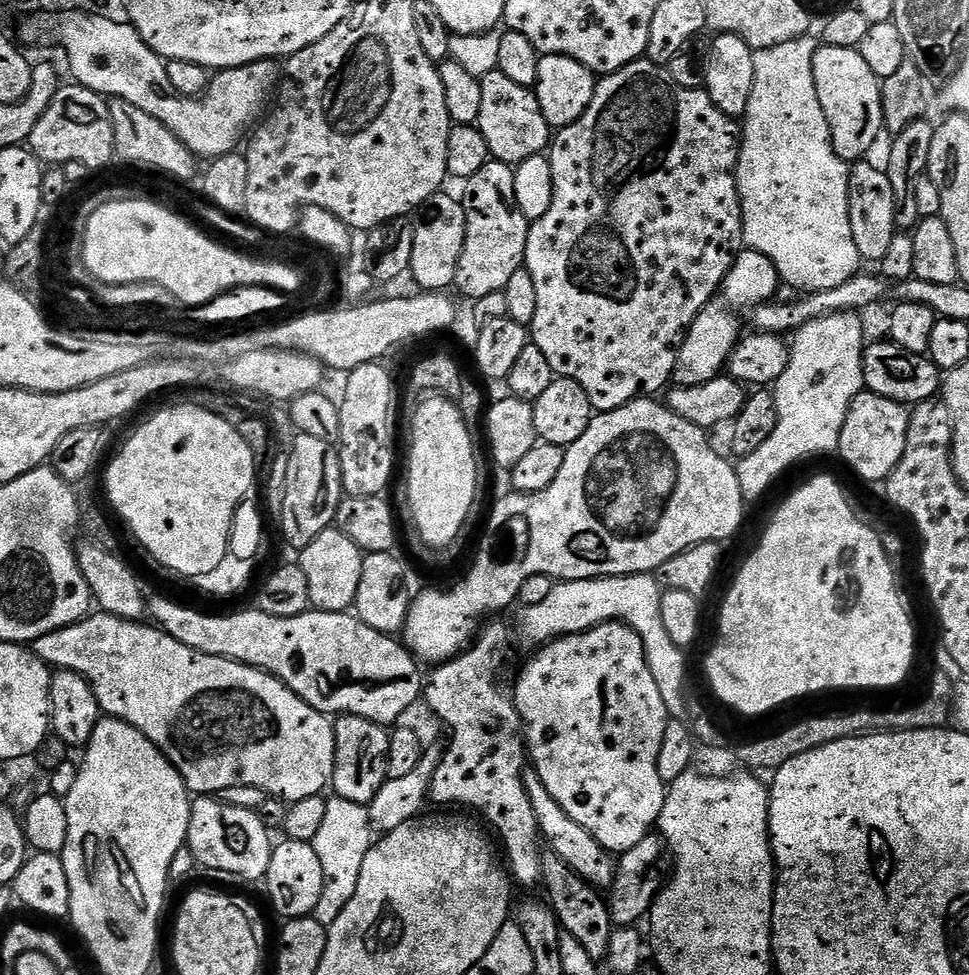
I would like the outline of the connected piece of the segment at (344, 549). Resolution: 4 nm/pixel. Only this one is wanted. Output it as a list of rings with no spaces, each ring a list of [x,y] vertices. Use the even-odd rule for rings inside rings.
[[[333,526],[322,530],[310,546],[299,549],[298,563],[302,574],[306,574],[306,583],[310,585],[310,605],[317,612],[347,613],[355,605],[358,594],[358,582],[362,582],[362,566],[365,553],[358,545]]]

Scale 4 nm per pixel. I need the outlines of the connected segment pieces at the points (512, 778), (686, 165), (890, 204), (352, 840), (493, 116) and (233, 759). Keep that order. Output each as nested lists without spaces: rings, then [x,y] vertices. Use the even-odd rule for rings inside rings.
[[[492,624],[475,637],[467,650],[431,669],[432,677],[427,677],[422,700],[452,731],[452,745],[443,749],[430,800],[432,804],[457,804],[477,812],[501,836],[499,847],[511,879],[532,884],[542,876],[542,833],[524,785],[526,732],[515,699],[509,693],[507,696],[496,681],[511,640],[506,625]]]
[[[641,58],[627,64],[622,70],[605,75],[596,85],[596,93],[586,114],[582,114],[582,118],[569,128],[561,128],[555,133],[548,156],[552,167],[550,210],[546,210],[544,217],[529,227],[526,238],[523,267],[530,278],[534,278],[534,291],[538,297],[538,310],[534,310],[534,322],[530,326],[531,343],[546,354],[546,362],[550,362],[557,377],[573,380],[588,392],[593,409],[600,414],[613,414],[636,400],[655,397],[655,392],[663,393],[673,383],[678,349],[688,329],[700,311],[719,293],[744,244],[744,215],[736,185],[740,140],[737,125],[736,128],[732,125],[735,124],[733,117],[722,114],[707,91],[683,92],[675,83],[667,84],[659,80],[656,72],[657,65],[647,58]]]
[[[871,159],[853,163],[848,178],[848,213],[850,230],[854,234],[854,246],[858,246],[861,261],[882,262],[890,251],[890,242],[898,235],[896,226],[896,199],[890,186],[890,178],[883,167],[875,168]]]
[[[333,795],[326,806],[326,818],[314,834],[311,846],[314,854],[318,854],[318,862],[322,862],[322,898],[318,898],[318,906],[314,919],[325,926],[332,924],[342,910],[346,910],[346,902],[354,898],[354,890],[358,890],[358,877],[362,875],[362,862],[366,862],[366,854],[374,843],[370,814],[367,807],[358,802],[350,802],[346,798]]]
[[[498,70],[480,77],[480,85],[482,110],[478,110],[475,127],[479,128],[482,138],[486,138],[491,159],[515,166],[526,162],[526,158],[541,155],[549,147],[554,132],[548,127],[542,106],[538,106],[535,91],[518,86]]]
[[[111,614],[96,615],[89,615],[79,624],[72,625],[71,628],[59,628],[57,632],[46,634],[40,640],[31,641],[31,651],[53,669],[76,672],[84,677],[91,684],[98,698],[101,713],[134,726],[154,747],[159,748],[160,753],[178,770],[189,793],[218,794],[222,790],[241,784],[262,790],[265,797],[275,798],[281,802],[295,802],[311,796],[319,796],[325,791],[323,788],[327,789],[331,785],[336,765],[336,729],[333,721],[325,713],[309,706],[300,696],[295,696],[275,676],[262,672],[259,668],[251,668],[248,664],[239,664],[236,660],[226,660],[221,656],[208,656],[204,652],[194,652],[182,642],[175,640],[171,632],[163,631],[159,627],[147,628],[144,622],[125,620]]]

